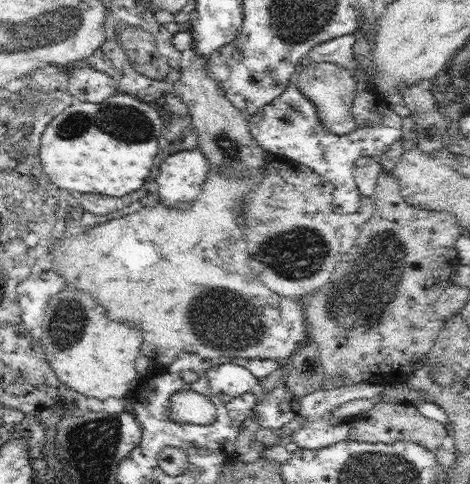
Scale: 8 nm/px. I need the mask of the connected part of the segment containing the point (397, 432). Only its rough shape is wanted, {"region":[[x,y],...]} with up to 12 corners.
{"region":[[380,404],[347,420],[348,439],[411,440],[432,451],[446,426],[410,404]]}

